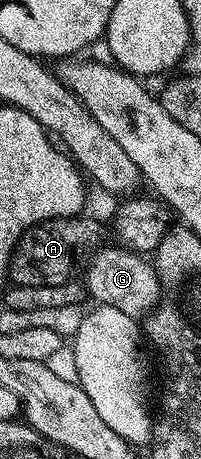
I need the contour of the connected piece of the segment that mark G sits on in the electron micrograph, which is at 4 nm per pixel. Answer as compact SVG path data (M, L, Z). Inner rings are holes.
M125 247L99 248L84 270L84 288L99 305L116 307L124 315L141 318L158 304L160 286L153 264Z

